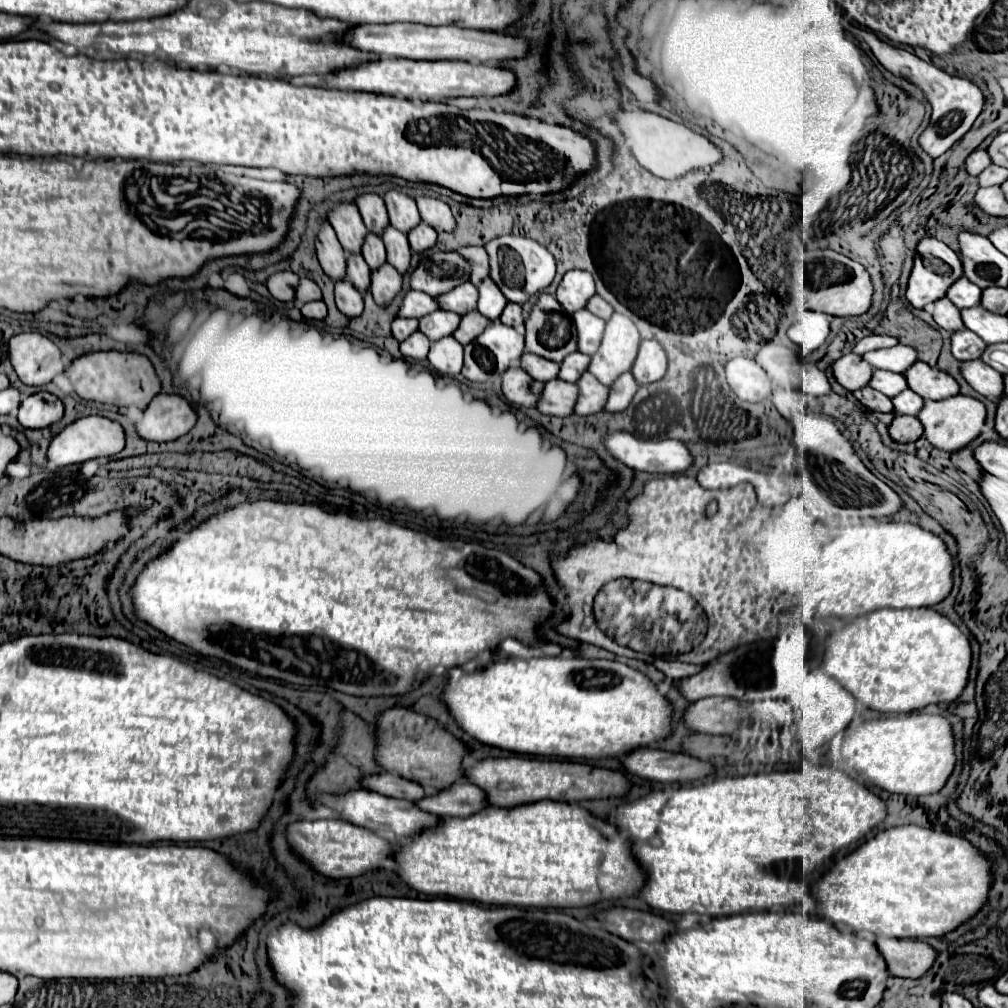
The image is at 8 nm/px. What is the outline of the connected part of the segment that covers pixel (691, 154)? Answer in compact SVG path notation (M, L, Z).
M625 110L625 112L619 112L615 116L615 120L619 122L619 126L631 146L631 152L639 160L639 164L645 166L649 172L653 172L659 178L677 180L691 170L703 170L703 168L715 166L723 160L721 148L717 148L707 136L697 134L695 130L687 128L685 124L677 124L659 114Z

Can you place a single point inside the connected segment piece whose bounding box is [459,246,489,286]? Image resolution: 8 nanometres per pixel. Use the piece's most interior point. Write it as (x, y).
(478, 258)

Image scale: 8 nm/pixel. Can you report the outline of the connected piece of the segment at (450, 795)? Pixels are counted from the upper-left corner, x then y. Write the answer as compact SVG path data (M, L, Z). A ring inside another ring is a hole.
M457 782L451 786L451 790L435 792L429 798L417 802L417 806L439 816L467 818L477 814L479 810L485 810L489 802L487 802L487 794L479 786L471 782Z

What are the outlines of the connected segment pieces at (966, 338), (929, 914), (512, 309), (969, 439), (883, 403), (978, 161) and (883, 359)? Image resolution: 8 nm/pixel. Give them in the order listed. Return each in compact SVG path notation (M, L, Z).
M971 330L951 334L951 352L959 362L979 360L983 356L985 348L987 348L987 344Z
M899 826L881 830L877 836L863 842L855 852L845 856L823 876L813 888L819 900L817 916L833 924L847 924L855 930L867 930L875 936L891 938L939 938L977 916L989 900L995 882L995 860L991 854L975 848L967 838L955 836L945 830Z
M507 304L501 318L499 318L503 324L507 326L513 326L513 328L523 328L523 312L521 312L521 306L519 304Z
M957 394L953 398L945 398L945 400L937 400L937 402L927 402L925 410L921 410L921 414L917 416L925 428L925 438L929 440L929 444L941 452L959 452L965 446L973 444L979 434L985 428L985 420L987 420L987 408L981 400L971 398L971 396L963 396Z
M867 386L867 388L861 388L861 390L853 392L853 394L859 398L859 402L863 406L867 406L873 412L893 412L891 398L885 396L883 392L877 392L877 390L873 390L873 388Z
M981 146L981 148L977 148L967 160L965 160L965 172L969 172L969 174L981 174L987 166L991 166L993 162L991 162L991 156L987 154L987 150L985 150L985 146Z
M899 344L893 348L867 352L867 354L863 354L863 358L869 358L869 362L873 362L875 368L903 372L903 370L909 370L915 362L919 362L919 352L913 346Z

